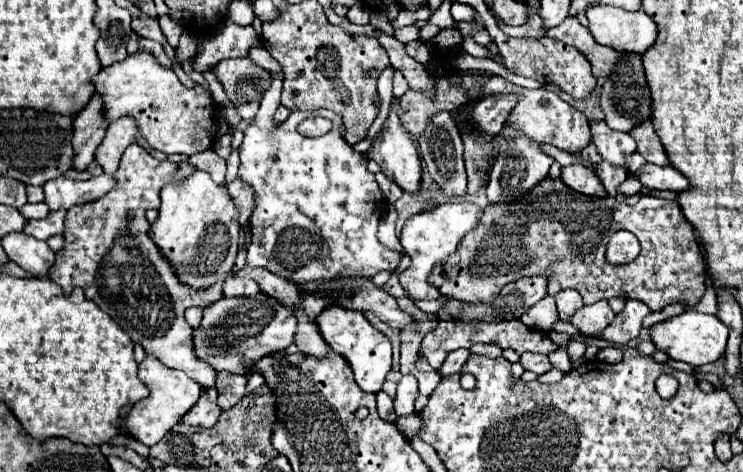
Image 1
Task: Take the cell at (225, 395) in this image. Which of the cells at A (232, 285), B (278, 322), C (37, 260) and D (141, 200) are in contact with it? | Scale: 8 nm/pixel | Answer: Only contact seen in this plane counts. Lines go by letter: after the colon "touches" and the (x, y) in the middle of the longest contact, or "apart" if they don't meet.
A: apart
B: touches (231, 373)
C: apart
D: touches (215, 379)

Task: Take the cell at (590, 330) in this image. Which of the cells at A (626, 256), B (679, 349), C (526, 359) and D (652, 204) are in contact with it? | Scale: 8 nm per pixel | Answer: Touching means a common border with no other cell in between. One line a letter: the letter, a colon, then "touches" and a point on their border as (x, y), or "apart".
A: apart
B: apart
C: apart
D: touches (596, 302)

